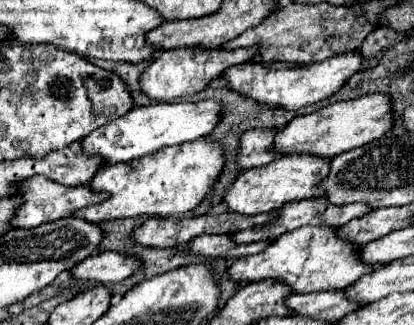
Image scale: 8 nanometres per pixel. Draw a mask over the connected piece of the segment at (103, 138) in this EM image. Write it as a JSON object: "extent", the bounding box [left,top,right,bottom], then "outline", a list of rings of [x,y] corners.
{"extent":[82,101,224,163],"outline":[[[198,101],[198,103],[152,103],[146,107],[134,107],[128,115],[98,127],[82,139],[82,147],[88,155],[100,155],[106,163],[120,163],[138,159],[142,155],[154,153],[166,145],[178,145],[194,139],[202,139],[212,133],[212,129],[222,119],[224,105],[218,101]]]}

